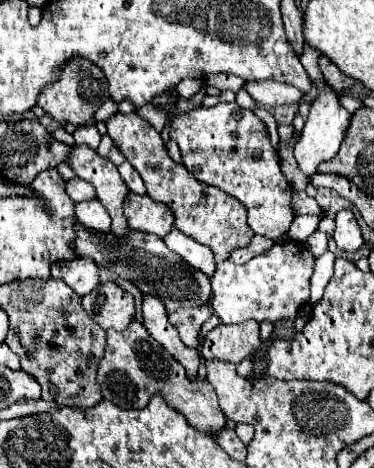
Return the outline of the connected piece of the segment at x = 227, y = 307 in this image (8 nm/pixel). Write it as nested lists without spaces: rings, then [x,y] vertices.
[[[276,242],[270,250],[254,256],[246,264],[224,260],[212,278],[212,310],[224,324],[256,320],[272,322],[294,320],[310,300],[310,276],[314,272],[314,256],[302,242]]]

